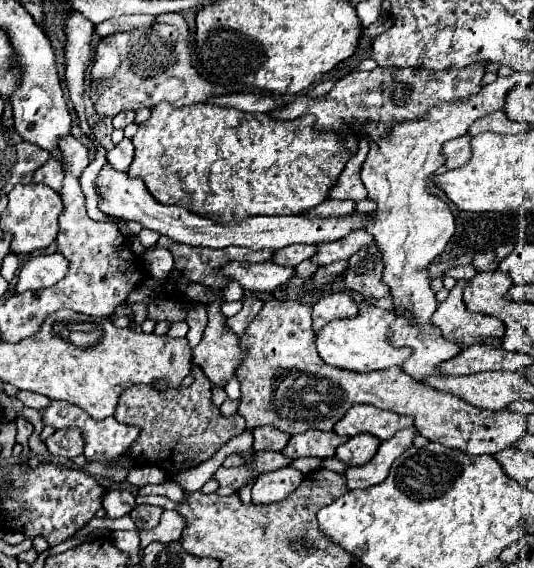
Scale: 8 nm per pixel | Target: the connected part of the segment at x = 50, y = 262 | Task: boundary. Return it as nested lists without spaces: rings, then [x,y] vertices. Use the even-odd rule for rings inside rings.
[[[59,252],[33,256],[25,262],[25,266],[19,272],[17,292],[53,286],[59,280],[63,280],[67,276],[67,272],[69,272],[69,260]]]

